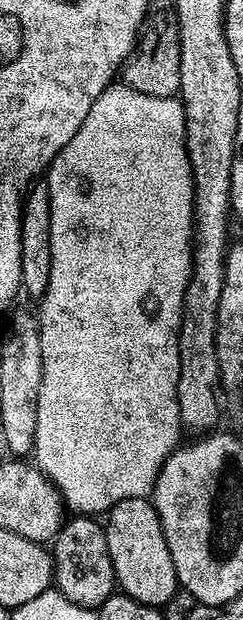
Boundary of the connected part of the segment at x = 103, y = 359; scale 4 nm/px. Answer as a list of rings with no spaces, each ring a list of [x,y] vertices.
[[[128,87],[117,88],[105,89],[101,97],[91,103],[91,111],[87,111],[83,127],[75,131],[71,143],[55,155],[47,170],[51,195],[51,283],[47,283],[47,291],[39,298],[41,310],[35,313],[43,369],[32,456],[37,468],[61,493],[66,510],[77,515],[105,515],[123,499],[149,497],[163,463],[178,448],[183,434],[177,402],[179,333],[181,306],[185,303],[189,274],[193,272],[193,172],[185,150],[185,106],[176,96],[156,97]]]

